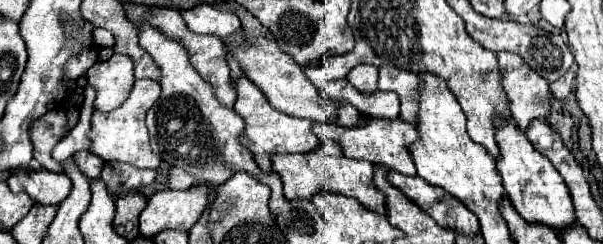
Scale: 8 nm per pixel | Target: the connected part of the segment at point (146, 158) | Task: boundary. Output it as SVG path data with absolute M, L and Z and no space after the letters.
M136 80L128 100L112 110L112 112L100 112L94 110L92 120L90 120L90 152L100 156L102 160L110 162L110 160L118 160L118 162L126 162L138 168L158 168L160 158L150 150L150 142L148 142L148 130L146 130L146 112L150 110L150 106L158 100L160 96L160 84L154 80Z

